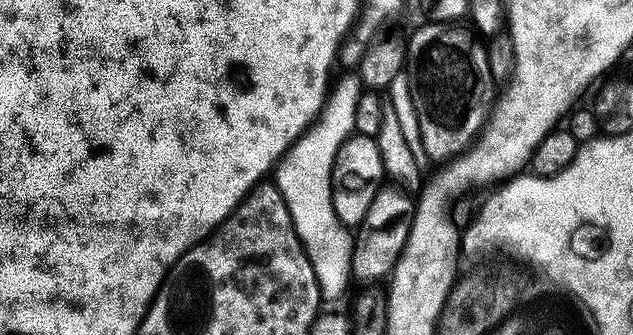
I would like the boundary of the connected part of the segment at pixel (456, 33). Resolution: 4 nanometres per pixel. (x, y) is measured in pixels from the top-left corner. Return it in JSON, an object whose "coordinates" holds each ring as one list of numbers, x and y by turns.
{"coordinates":[[453,22,426,23,413,37,408,37,409,68,407,64,407,75,417,115,417,129,423,142,423,153,433,160,448,162,470,147,475,133,484,125,495,104,495,92,493,96,495,85,491,78,486,45,468,27,467,29,456,28,458,25]]}

